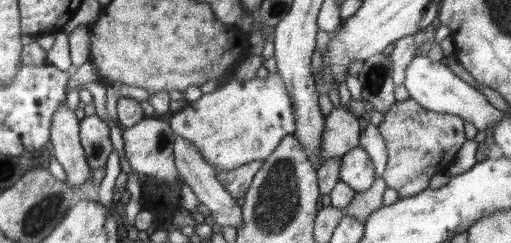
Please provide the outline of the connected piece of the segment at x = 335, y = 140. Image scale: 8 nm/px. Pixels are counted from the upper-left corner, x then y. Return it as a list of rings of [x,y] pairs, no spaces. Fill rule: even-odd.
[[[333,108],[325,118],[321,145],[321,158],[342,158],[359,146],[361,137],[359,119],[345,108]]]

